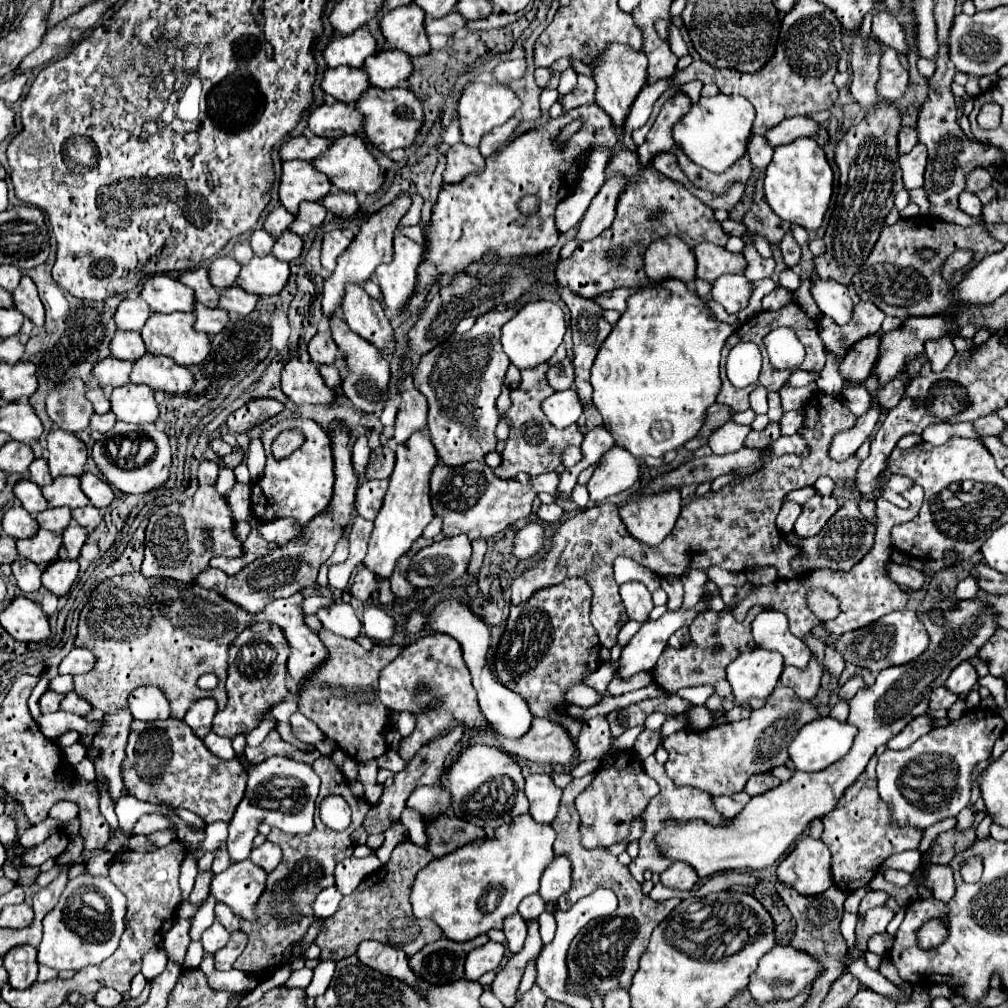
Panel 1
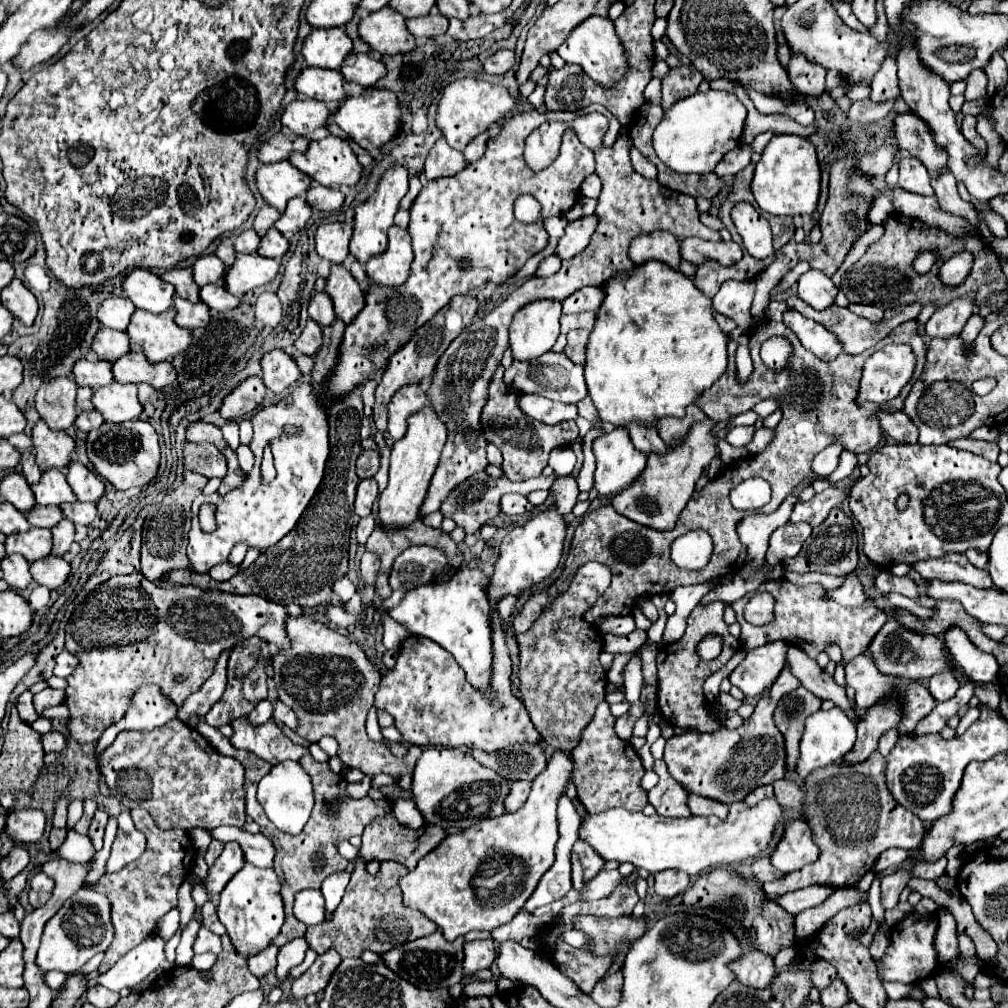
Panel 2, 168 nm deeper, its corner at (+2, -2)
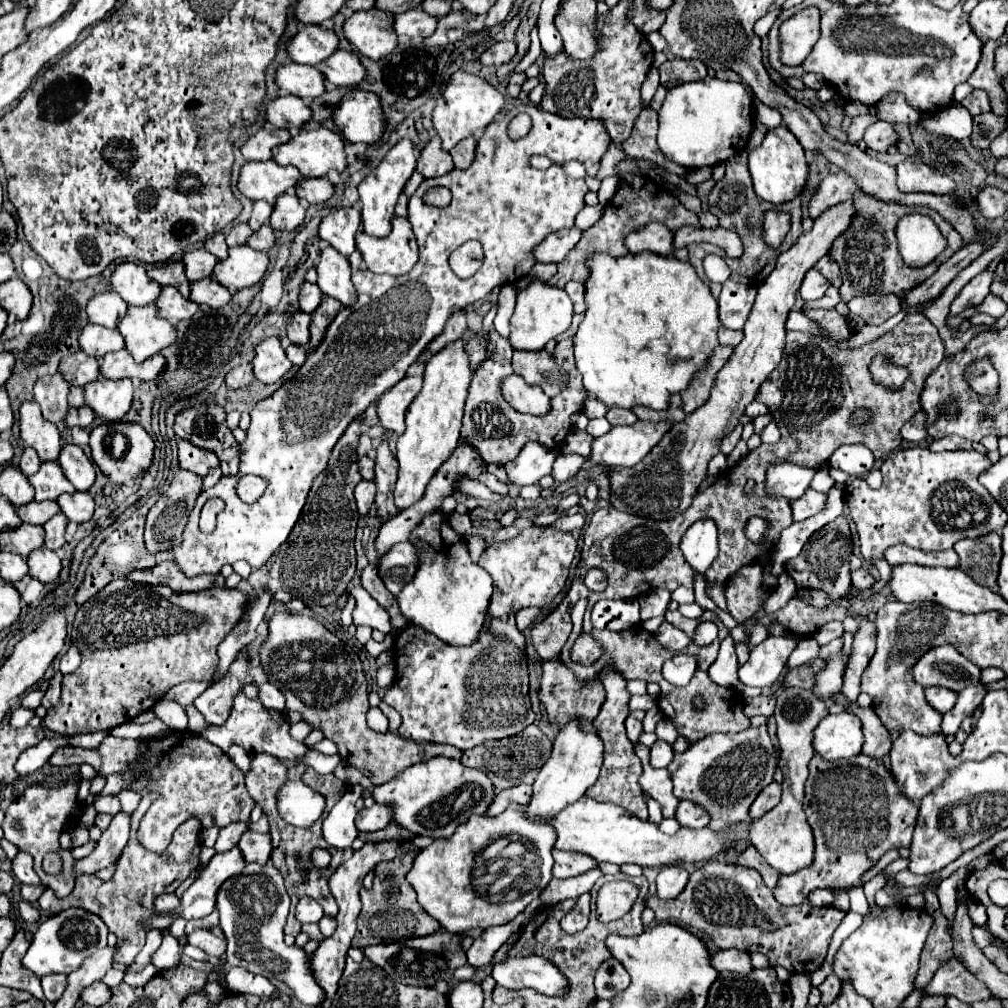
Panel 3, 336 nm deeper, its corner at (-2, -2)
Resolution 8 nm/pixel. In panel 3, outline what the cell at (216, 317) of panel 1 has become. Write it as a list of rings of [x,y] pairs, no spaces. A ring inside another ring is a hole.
[[[161,287],[155,307],[159,311],[159,317],[167,319],[173,325],[177,325],[183,319],[191,319],[195,311],[199,311],[199,307],[193,301],[181,297],[181,293],[175,287]]]

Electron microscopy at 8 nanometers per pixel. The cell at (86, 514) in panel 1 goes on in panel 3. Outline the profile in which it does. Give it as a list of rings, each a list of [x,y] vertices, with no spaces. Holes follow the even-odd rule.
[[[75,491],[73,495],[69,495],[69,493],[59,495],[57,505],[67,515],[67,519],[75,521],[75,523],[89,521],[93,515],[93,507],[95,507],[93,497],[89,493],[83,493],[83,491]]]

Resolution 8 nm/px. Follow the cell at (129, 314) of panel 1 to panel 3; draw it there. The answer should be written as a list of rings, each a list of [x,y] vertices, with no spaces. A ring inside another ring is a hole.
[[[113,291],[99,293],[91,297],[87,303],[89,321],[109,329],[115,329],[115,325],[125,315],[125,311],[127,311],[127,303],[123,303],[123,299],[119,299],[119,295],[115,295]]]

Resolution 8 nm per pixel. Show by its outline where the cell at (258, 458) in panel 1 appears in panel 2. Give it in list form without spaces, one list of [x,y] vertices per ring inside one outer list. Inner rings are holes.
[[[243,419],[239,424],[239,437],[243,445],[249,445],[253,439],[253,425],[249,419]]]

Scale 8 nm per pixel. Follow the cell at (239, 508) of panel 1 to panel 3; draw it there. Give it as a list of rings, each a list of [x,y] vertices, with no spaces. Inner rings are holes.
[[[211,401],[211,403],[197,403],[197,405],[185,407],[183,411],[177,413],[175,423],[173,423],[173,431],[175,431],[177,437],[219,455],[219,461],[221,461],[219,467],[221,467],[223,475],[237,475],[239,473],[237,443],[235,443],[235,437],[231,433],[231,429],[225,423],[225,409],[219,403]]]

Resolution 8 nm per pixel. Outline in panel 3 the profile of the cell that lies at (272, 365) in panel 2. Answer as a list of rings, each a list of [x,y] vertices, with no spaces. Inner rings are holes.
[[[263,337],[255,345],[253,357],[253,373],[261,383],[277,383],[289,369],[291,361],[287,359],[277,337]]]

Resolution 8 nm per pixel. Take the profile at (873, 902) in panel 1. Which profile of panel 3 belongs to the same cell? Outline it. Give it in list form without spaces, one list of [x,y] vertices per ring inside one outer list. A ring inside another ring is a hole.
[[[709,861],[693,871],[687,887],[675,899],[663,901],[653,895],[647,897],[645,905],[655,911],[659,923],[669,919],[683,921],[685,925],[707,933],[719,949],[735,947],[743,951],[761,951],[769,957],[771,967],[785,967],[789,973],[793,973],[793,967],[795,973],[813,973],[817,965],[825,961],[825,955],[817,955],[817,951],[827,951],[833,931],[845,917],[845,911],[839,911],[833,905],[813,907],[809,899],[801,905],[785,907],[775,901],[773,891],[763,883],[759,871],[719,861]]]

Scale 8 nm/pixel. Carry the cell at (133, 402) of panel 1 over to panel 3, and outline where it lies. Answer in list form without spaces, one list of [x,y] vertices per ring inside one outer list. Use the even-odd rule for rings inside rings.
[[[105,377],[95,379],[83,387],[85,405],[89,405],[97,417],[105,421],[121,421],[133,401],[133,385],[129,379],[109,381]]]

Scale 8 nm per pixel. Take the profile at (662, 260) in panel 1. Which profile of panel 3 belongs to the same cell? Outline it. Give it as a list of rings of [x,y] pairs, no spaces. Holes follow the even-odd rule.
[[[649,223],[647,227],[641,227],[639,231],[627,235],[625,247],[629,249],[629,253],[653,251],[659,255],[671,255],[673,233],[667,227],[663,227],[663,223]]]

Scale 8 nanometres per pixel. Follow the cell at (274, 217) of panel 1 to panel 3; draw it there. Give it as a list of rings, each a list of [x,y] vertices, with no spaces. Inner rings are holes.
[[[255,201],[253,203],[253,211],[251,211],[251,217],[249,217],[249,227],[253,231],[257,231],[263,223],[269,221],[269,215],[271,215],[271,205],[269,203],[263,203],[263,201]]]

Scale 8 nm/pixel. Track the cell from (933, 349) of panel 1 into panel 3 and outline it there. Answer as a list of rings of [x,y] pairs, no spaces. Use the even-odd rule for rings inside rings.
[[[981,271],[977,277],[973,277],[951,303],[951,313],[961,313],[967,307],[975,307],[983,303],[983,299],[989,295],[989,287],[993,279],[995,279],[995,273],[991,271]]]

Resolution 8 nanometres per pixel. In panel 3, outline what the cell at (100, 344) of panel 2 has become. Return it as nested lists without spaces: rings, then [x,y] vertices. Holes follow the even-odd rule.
[[[87,323],[79,335],[79,349],[91,357],[101,359],[107,353],[119,351],[125,347],[125,339],[115,329],[105,329],[93,323]]]

